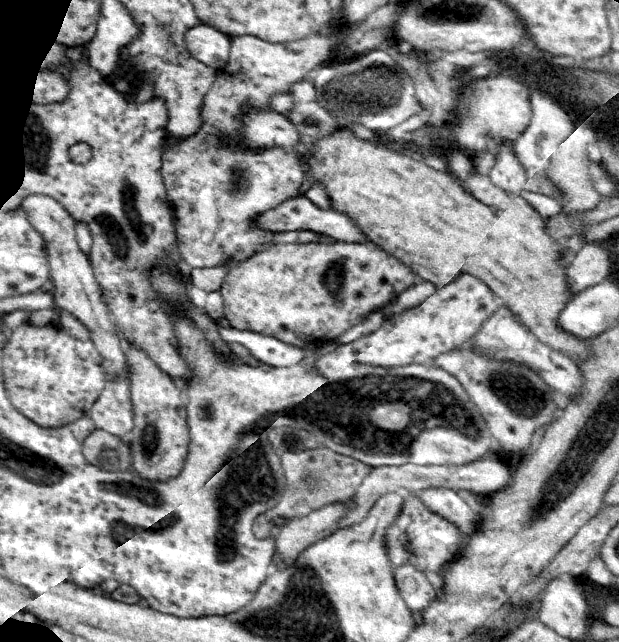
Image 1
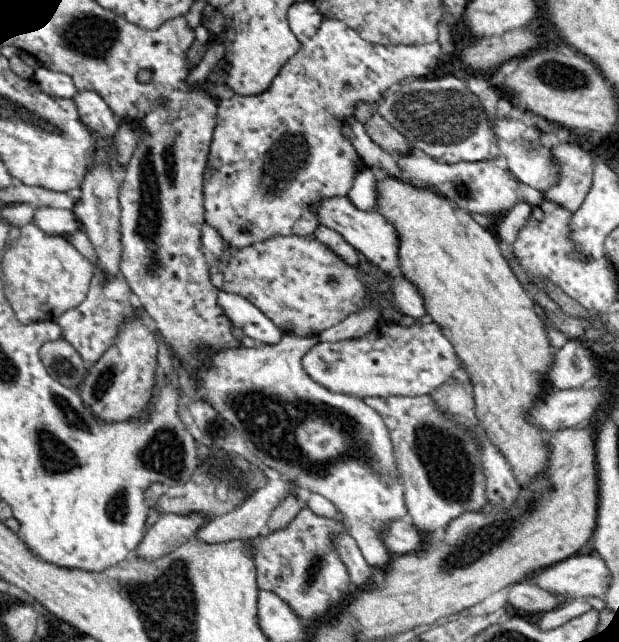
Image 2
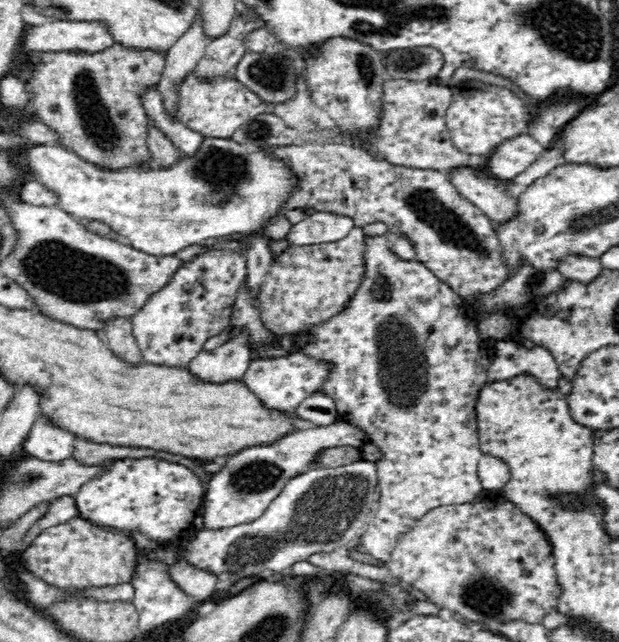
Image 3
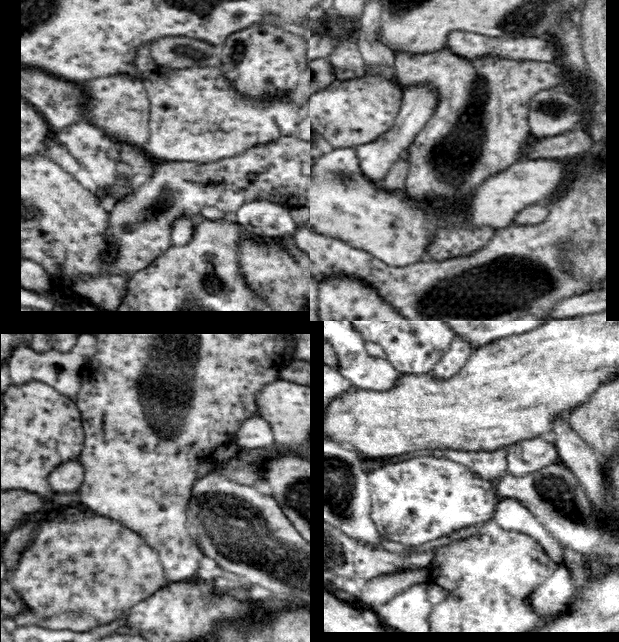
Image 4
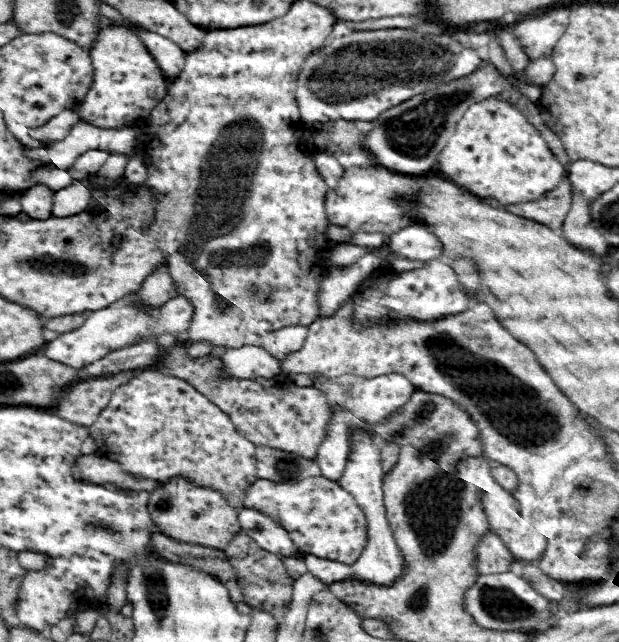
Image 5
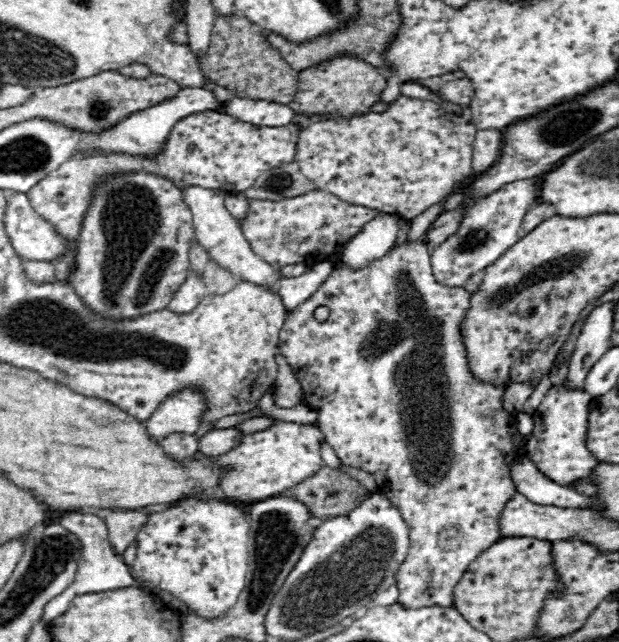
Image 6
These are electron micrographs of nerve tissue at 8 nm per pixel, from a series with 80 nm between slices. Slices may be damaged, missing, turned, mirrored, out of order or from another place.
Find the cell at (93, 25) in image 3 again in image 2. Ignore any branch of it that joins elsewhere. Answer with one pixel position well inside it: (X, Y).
(280, 624)

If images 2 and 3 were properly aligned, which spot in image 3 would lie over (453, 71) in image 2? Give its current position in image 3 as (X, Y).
(355, 548)

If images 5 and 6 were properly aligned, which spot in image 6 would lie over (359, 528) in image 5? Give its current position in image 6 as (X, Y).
(189, 161)

